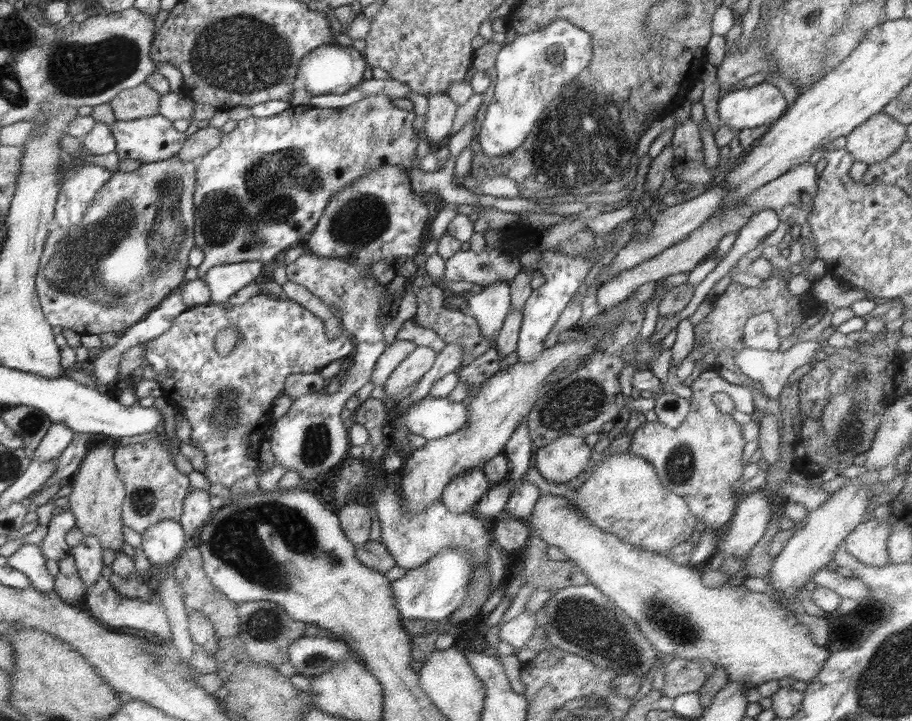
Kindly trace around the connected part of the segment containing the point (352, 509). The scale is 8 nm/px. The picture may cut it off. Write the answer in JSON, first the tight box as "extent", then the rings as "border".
{"extent":[338,502,372,547],"border":[[[356,502],[345,504],[338,510],[338,518],[341,519],[342,531],[357,547],[370,541],[372,516],[367,506]]]}

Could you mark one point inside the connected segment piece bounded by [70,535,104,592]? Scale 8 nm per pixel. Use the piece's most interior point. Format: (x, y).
(88, 553)

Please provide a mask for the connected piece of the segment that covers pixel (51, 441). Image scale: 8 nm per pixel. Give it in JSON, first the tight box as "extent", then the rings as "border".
{"extent":[30,421,74,463],"border":[[[58,421],[51,423],[48,433],[42,437],[38,450],[34,452],[34,456],[30,460],[46,463],[60,458],[62,452],[72,443],[73,434],[74,432],[68,429],[64,423],[58,423]]]}

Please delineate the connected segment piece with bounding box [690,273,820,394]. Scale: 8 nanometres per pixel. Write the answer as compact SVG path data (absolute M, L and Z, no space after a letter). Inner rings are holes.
M777 273L773 274L770 278L768 278L768 280L764 280L764 284L761 287L756 288L745 287L744 285L740 285L739 283L732 281L724 290L723 294L718 295L716 300L714 300L711 312L702 320L701 323L693 328L695 332L695 345L691 350L690 356L698 361L705 360L706 356L710 353L714 354L714 356L716 356L716 360L714 360L714 362L716 369L718 370L717 373L722 379L727 380L729 383L746 387L750 390L750 392L758 389L764 394L762 385L760 385L758 381L752 381L750 377L746 377L744 372L742 372L733 361L733 356L745 347L743 345L745 324L747 323L747 320L755 314L771 312L778 321L777 333L782 338L789 337L796 327L799 327L807 317L813 316L814 312L818 310L820 303L817 298L811 294L813 284L814 281L811 281L811 287L804 296L796 296L792 295L790 291L788 291L788 281L784 280L781 275Z

